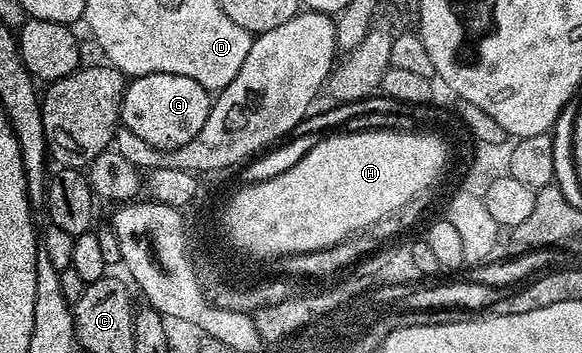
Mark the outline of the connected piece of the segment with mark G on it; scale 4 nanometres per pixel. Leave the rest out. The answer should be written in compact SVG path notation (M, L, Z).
M149 73L133 78L122 97L121 124L144 142L160 149L178 149L192 140L208 117L211 94L188 75Z

